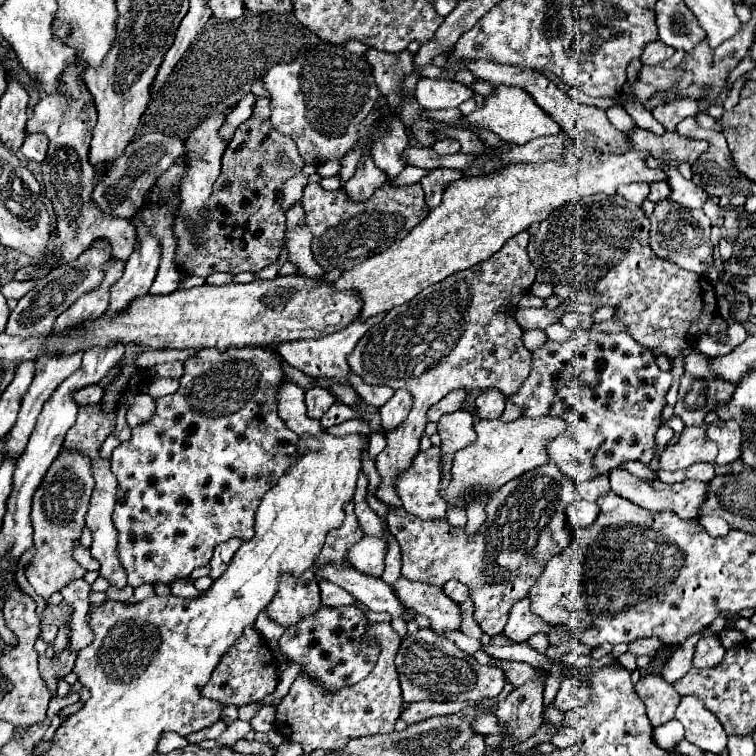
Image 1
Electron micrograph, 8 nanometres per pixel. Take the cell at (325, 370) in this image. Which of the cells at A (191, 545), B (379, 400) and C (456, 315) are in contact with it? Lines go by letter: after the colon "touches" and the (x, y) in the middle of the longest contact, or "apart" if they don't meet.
A: touches (279, 354)
B: touches (349, 380)
C: touches (359, 340)

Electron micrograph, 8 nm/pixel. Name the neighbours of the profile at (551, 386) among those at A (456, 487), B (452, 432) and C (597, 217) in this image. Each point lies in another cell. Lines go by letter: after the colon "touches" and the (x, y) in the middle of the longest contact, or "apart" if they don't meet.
A: touches (554, 437)
B: apart
C: touches (640, 345)

